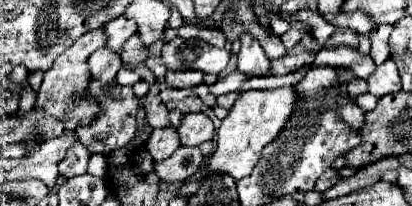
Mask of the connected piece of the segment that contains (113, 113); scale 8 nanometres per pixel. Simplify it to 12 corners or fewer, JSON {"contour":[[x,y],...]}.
{"contour":[[94,81],[90,95],[102,111],[76,135],[90,153],[122,149],[136,133],[138,97],[116,85],[102,93]]}

